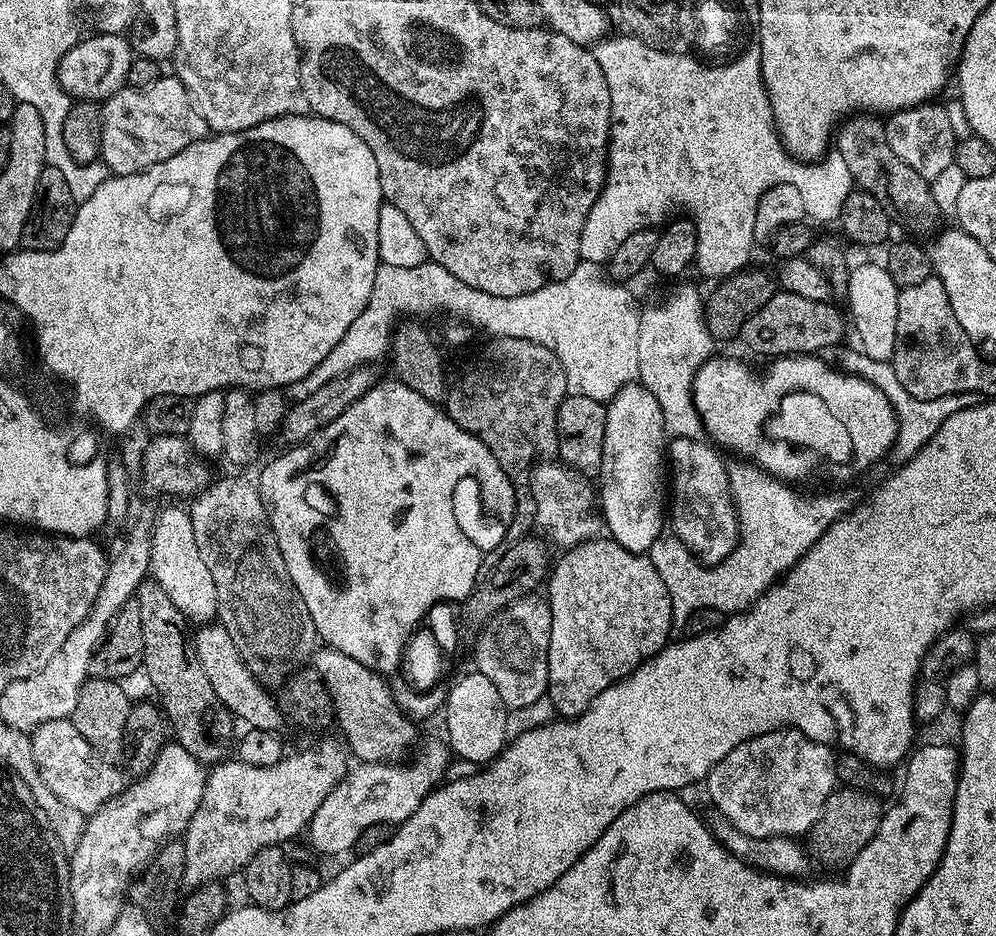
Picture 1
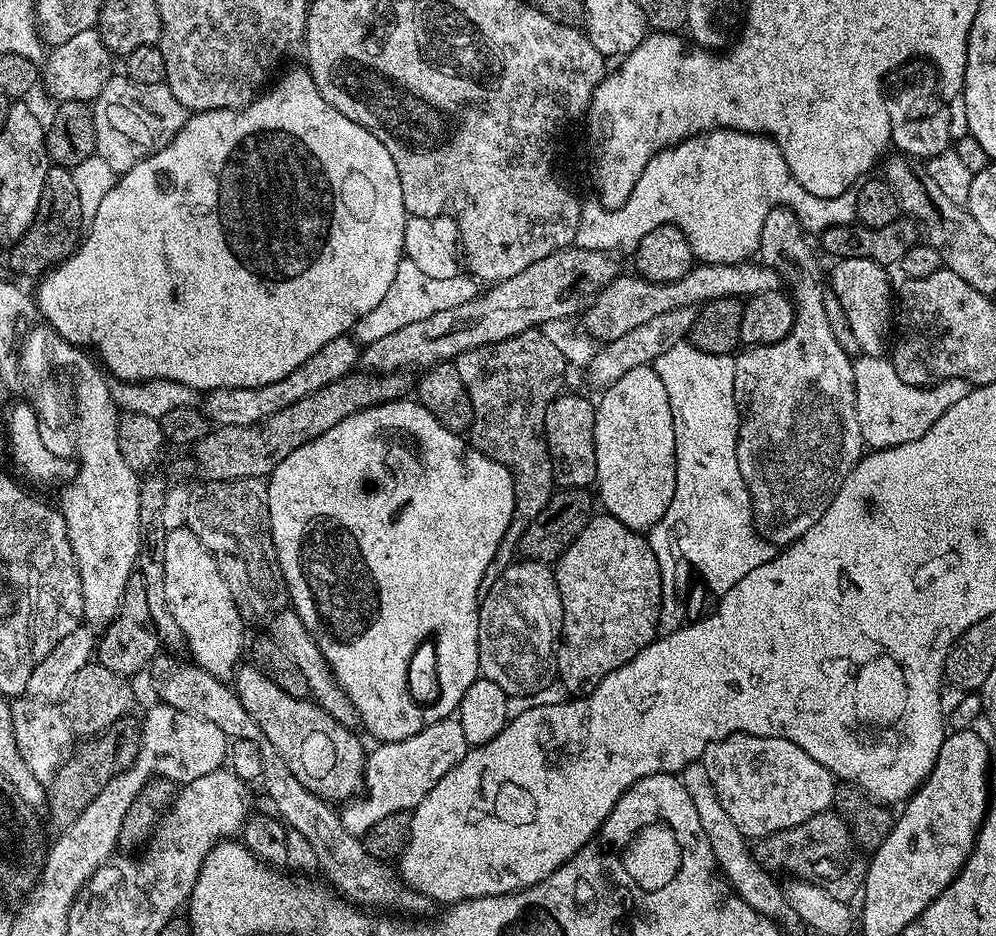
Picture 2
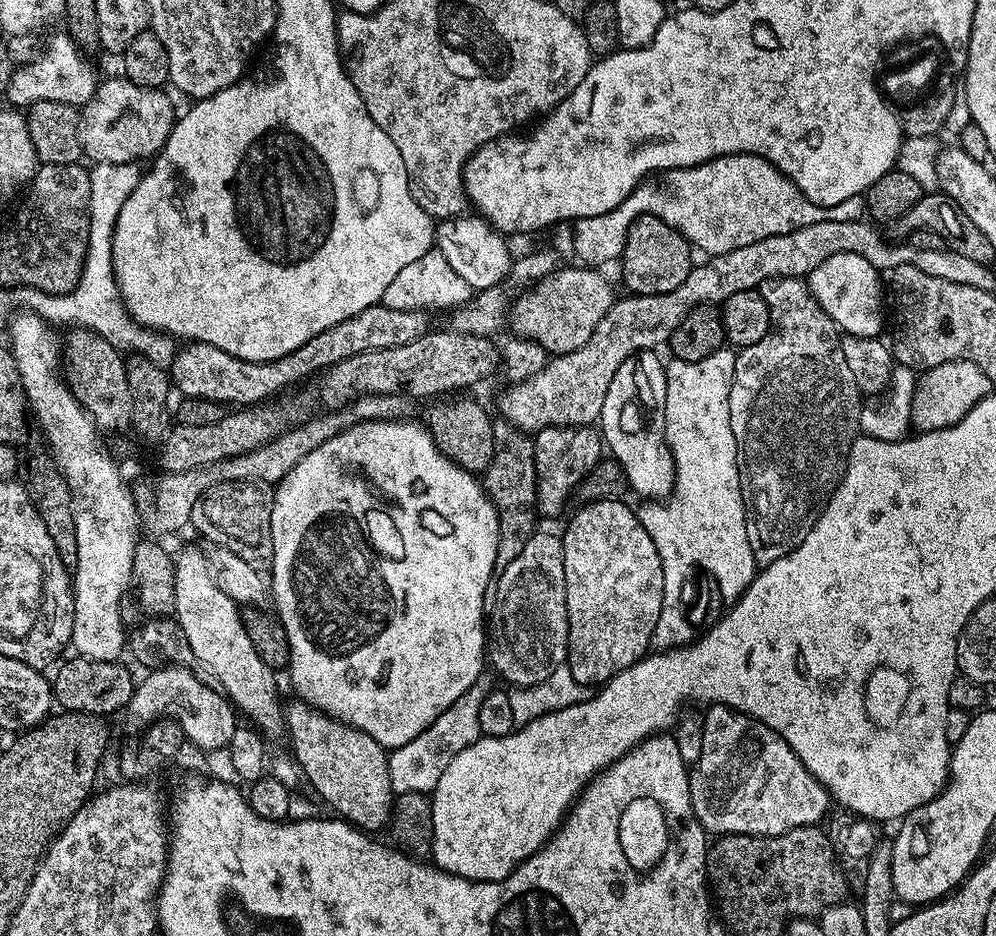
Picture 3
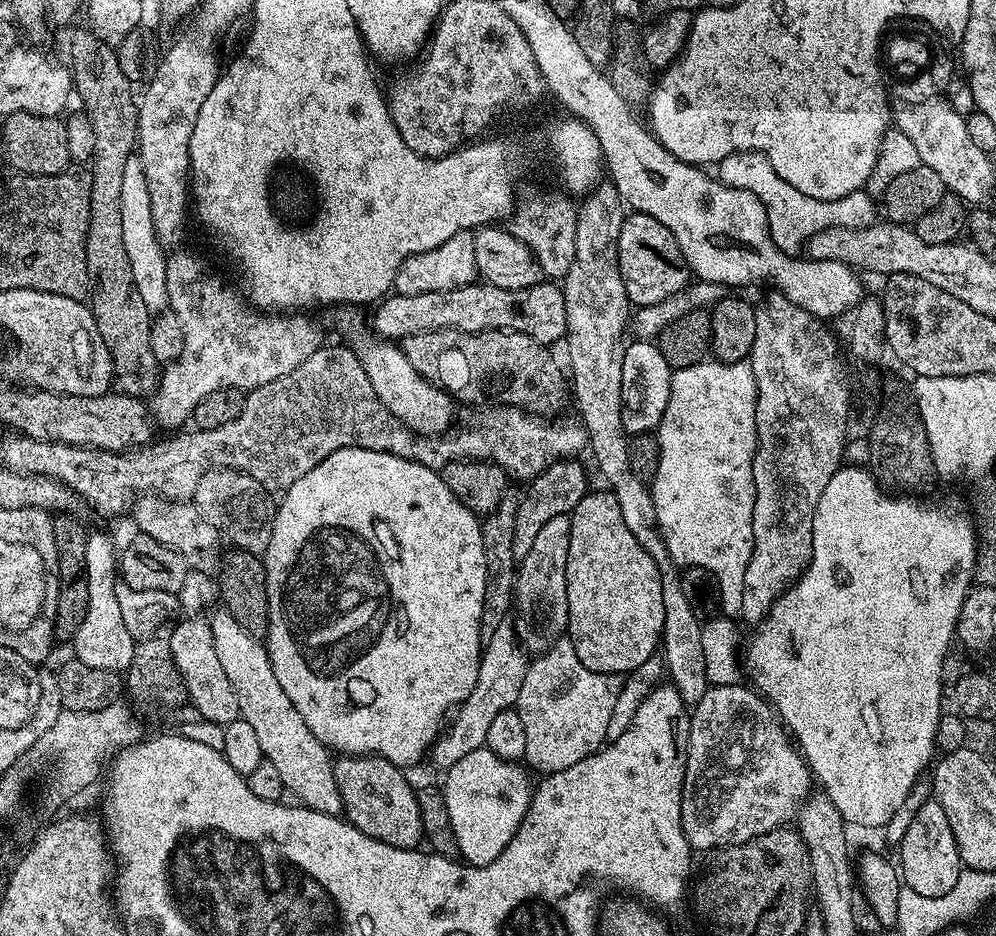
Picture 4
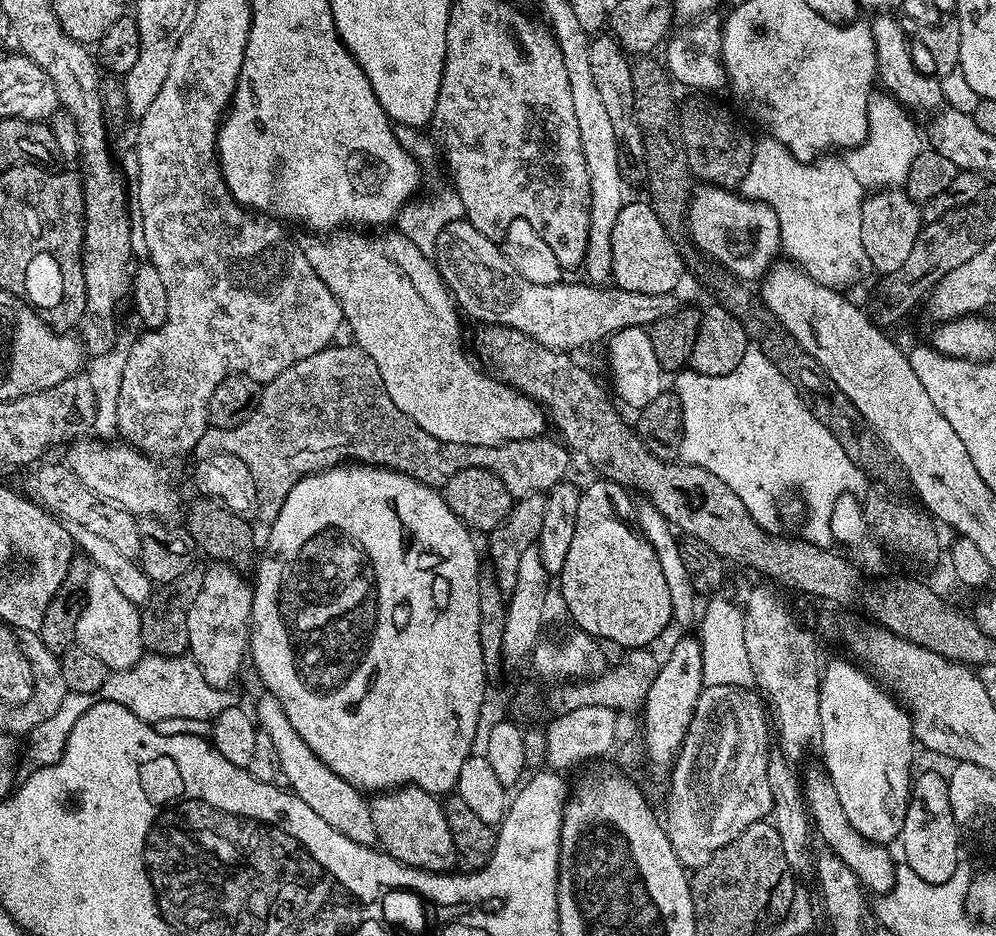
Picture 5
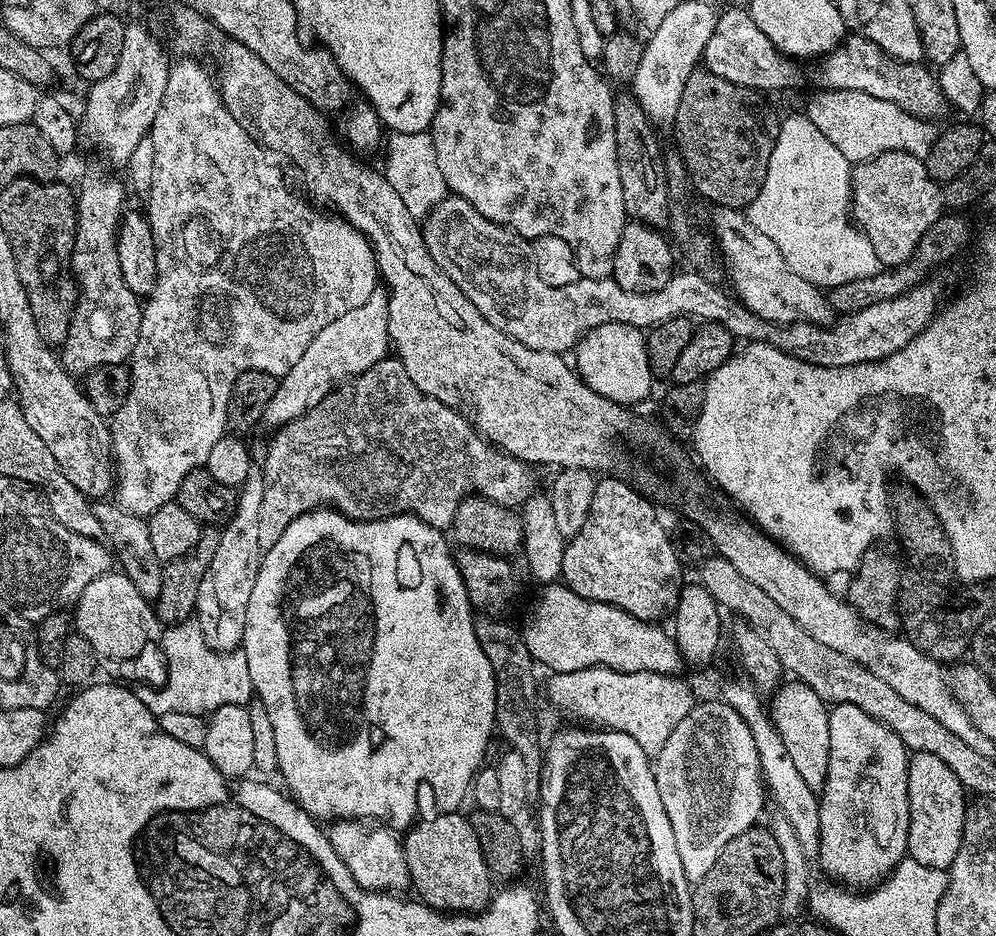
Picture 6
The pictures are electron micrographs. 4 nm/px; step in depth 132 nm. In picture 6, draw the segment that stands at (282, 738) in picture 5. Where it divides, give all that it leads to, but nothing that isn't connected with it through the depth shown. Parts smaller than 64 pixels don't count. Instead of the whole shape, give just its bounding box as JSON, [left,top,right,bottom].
[326,820,411,893]

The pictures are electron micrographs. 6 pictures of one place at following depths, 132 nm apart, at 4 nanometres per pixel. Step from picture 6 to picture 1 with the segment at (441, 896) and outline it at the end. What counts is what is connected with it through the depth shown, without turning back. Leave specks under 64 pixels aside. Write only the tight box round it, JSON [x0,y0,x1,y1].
[194,622,282,731]

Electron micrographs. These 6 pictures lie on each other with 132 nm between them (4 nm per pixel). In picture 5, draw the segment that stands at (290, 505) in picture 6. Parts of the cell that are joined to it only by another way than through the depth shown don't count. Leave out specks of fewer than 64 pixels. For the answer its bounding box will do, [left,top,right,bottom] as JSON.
[194,346,570,526]

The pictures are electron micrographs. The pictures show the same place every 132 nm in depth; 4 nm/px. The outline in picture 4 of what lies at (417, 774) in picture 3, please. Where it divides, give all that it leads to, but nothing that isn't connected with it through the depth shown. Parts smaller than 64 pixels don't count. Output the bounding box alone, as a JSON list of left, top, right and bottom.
[430,622,530,770]

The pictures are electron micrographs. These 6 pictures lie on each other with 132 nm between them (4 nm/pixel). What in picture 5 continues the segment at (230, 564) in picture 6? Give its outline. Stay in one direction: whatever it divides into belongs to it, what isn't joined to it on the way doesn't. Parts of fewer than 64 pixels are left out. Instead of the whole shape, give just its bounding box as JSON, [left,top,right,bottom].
[186,562,253,690]

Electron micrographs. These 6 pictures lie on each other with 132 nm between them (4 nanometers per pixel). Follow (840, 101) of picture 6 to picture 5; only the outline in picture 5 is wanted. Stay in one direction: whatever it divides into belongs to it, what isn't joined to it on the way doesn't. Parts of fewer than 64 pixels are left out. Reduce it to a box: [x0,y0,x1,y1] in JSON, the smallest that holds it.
[843,90,922,190]

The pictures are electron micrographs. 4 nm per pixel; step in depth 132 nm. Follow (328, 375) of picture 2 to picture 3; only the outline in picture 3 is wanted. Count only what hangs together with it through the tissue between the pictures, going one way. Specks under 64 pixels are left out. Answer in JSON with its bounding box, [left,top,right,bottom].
[170,306,429,406]

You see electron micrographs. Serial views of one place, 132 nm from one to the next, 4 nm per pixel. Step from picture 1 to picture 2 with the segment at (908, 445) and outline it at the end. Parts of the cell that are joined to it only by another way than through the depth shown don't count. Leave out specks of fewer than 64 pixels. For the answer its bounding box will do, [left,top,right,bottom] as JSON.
[852,355,970,449]

